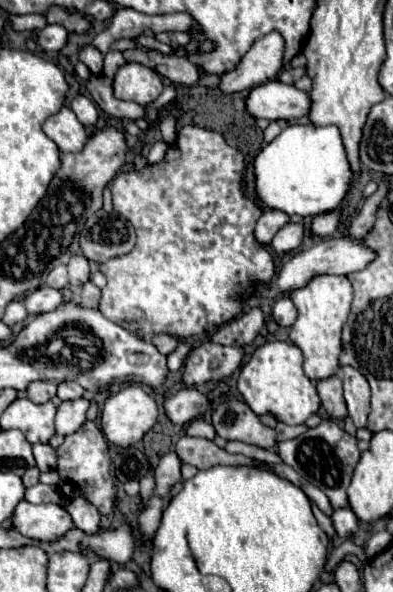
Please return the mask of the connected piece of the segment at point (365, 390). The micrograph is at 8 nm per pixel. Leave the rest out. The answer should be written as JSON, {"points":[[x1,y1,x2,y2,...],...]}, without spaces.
{"points":[[343,367,343,393,349,409,349,417,353,419,355,427,367,425,369,415,369,385,367,379,351,367]]}

